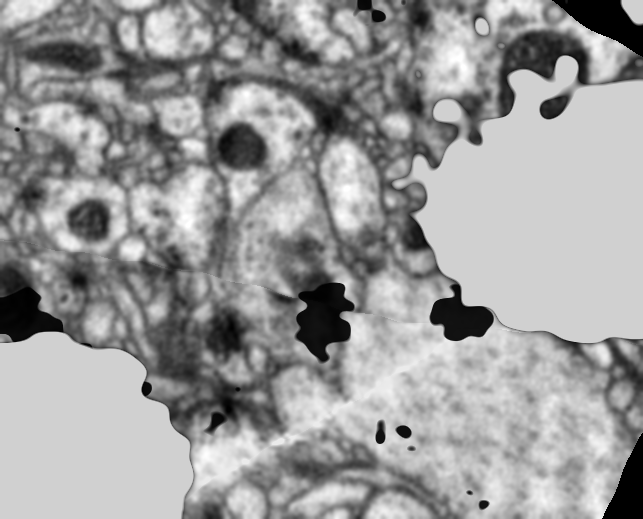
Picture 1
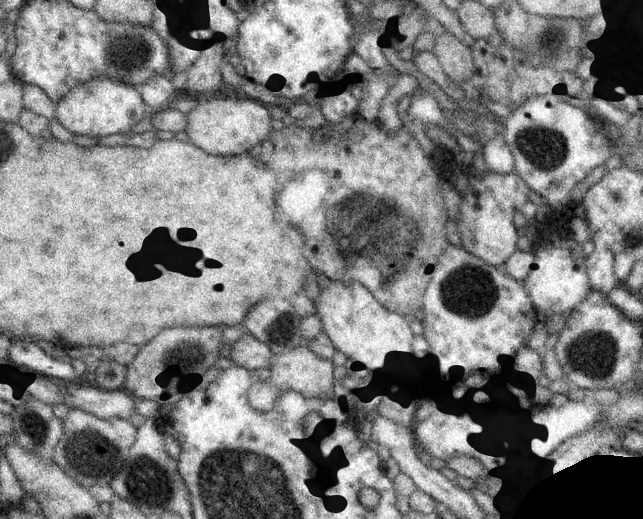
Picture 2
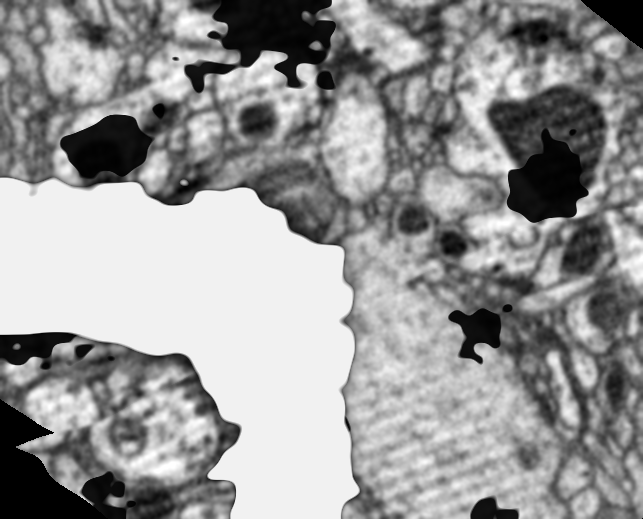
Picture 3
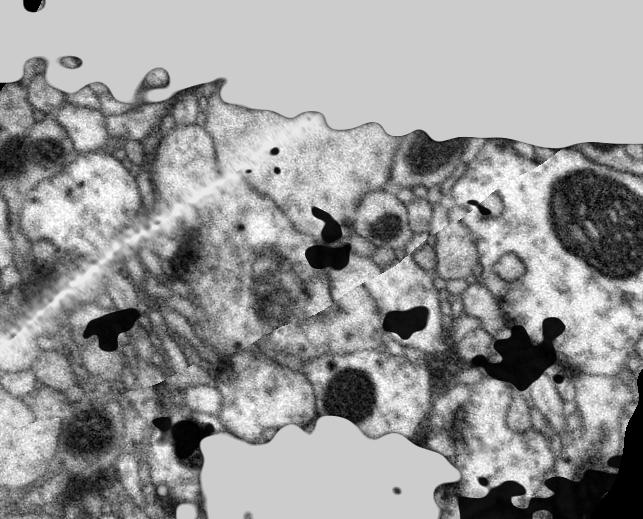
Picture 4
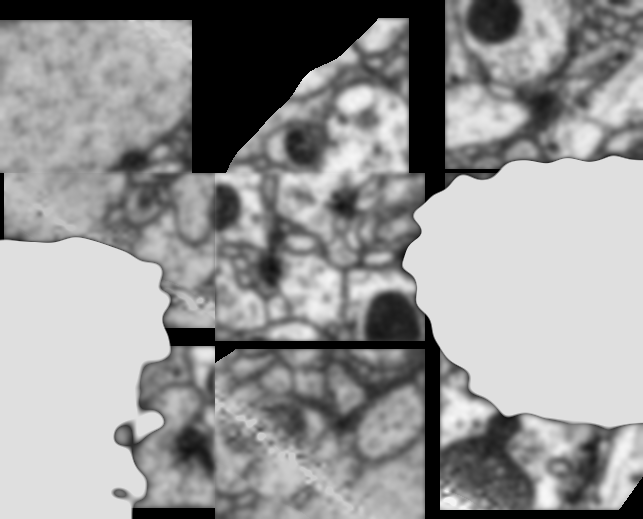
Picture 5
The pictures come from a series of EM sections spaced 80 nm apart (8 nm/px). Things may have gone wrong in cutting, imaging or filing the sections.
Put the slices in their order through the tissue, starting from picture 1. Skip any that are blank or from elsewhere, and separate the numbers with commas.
1, 4, 2, 5, 3

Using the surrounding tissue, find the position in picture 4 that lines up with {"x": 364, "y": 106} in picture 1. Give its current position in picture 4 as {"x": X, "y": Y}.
{"x": 465, "y": 338}

